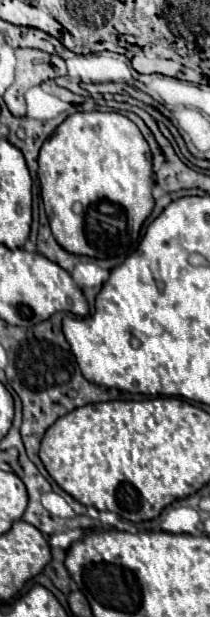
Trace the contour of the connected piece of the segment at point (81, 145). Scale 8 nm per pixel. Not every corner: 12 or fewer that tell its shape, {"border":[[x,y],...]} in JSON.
{"border":[[69,115],[37,175],[53,237],[129,255],[153,211],[131,119]]}

